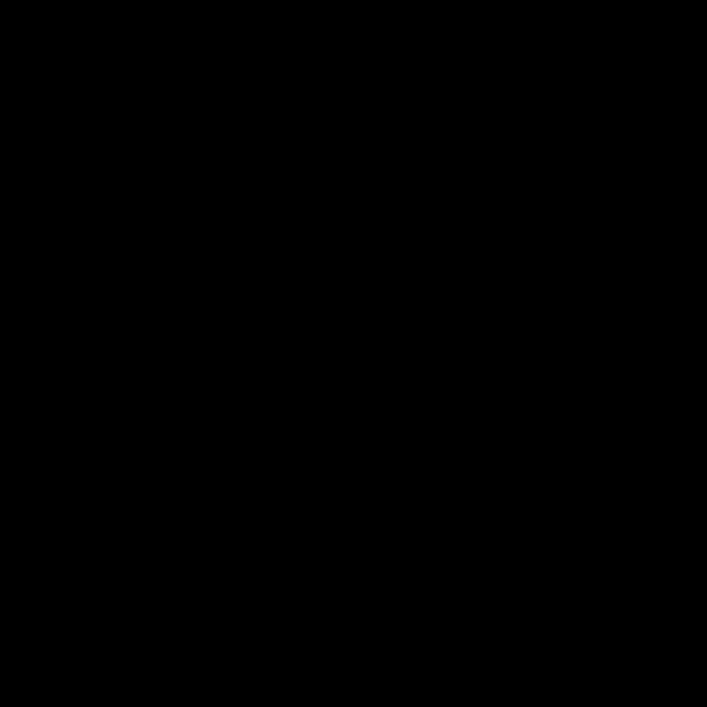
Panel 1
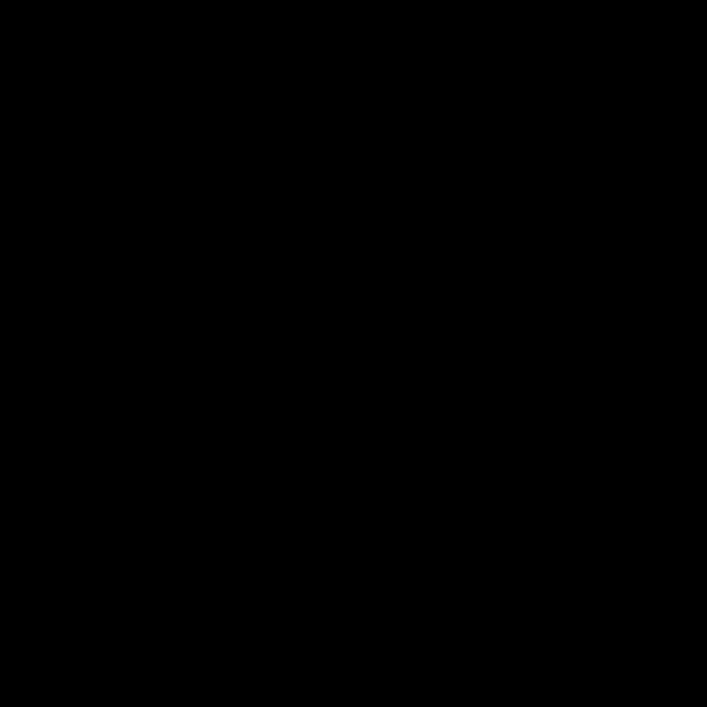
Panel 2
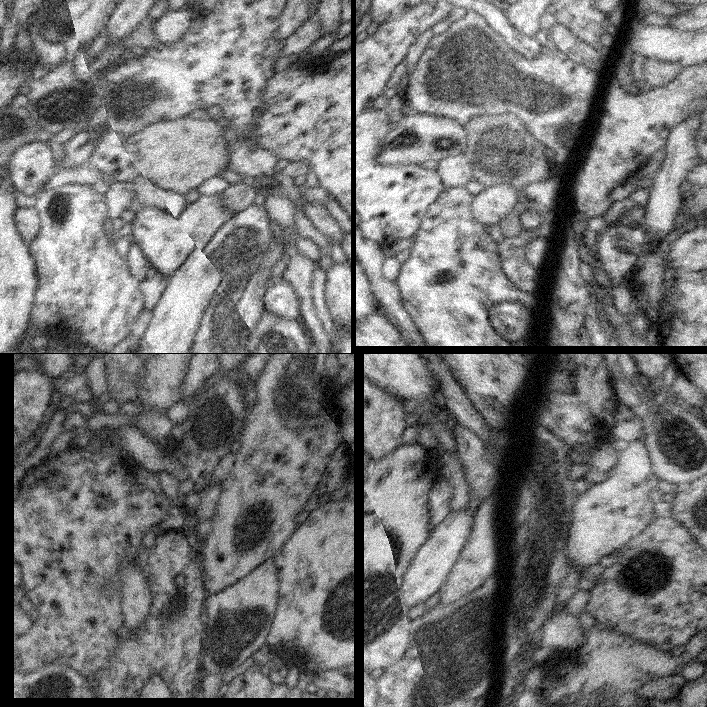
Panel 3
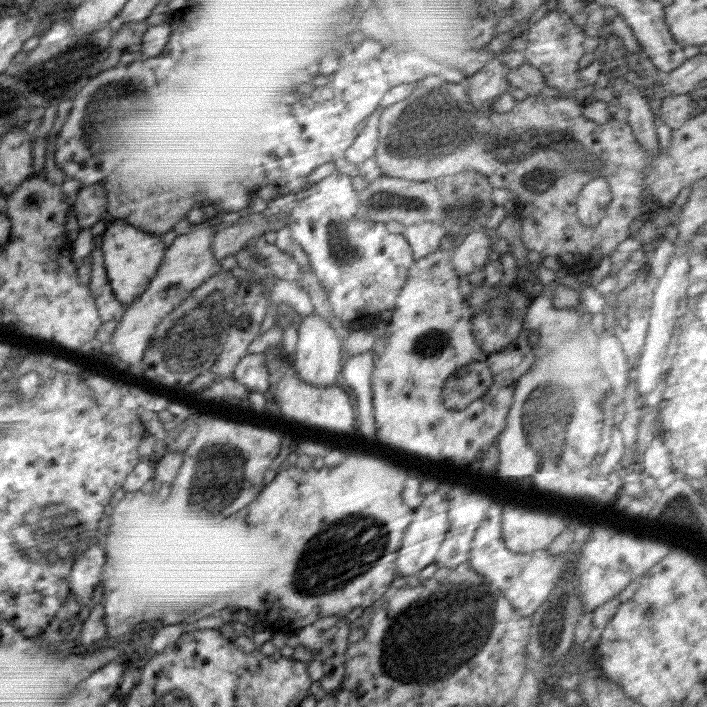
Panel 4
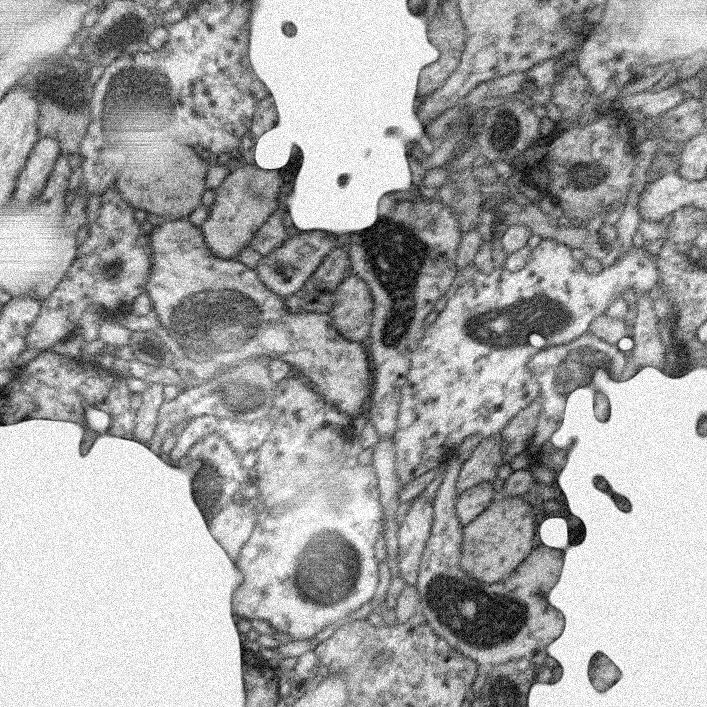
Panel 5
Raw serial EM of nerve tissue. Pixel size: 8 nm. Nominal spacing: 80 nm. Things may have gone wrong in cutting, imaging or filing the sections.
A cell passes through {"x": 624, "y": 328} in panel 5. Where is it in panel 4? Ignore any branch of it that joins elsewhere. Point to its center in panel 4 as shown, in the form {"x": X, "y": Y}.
{"x": 555, "y": 328}

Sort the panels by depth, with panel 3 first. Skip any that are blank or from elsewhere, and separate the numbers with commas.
3, 4, 5

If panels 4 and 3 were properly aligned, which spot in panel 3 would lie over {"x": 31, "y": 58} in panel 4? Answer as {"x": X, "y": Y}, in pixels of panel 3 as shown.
{"x": 45, "y": 87}

